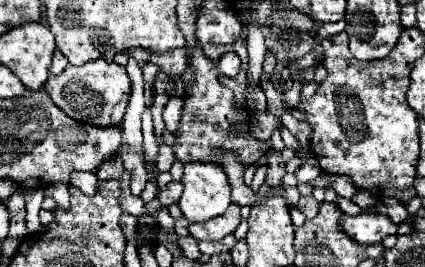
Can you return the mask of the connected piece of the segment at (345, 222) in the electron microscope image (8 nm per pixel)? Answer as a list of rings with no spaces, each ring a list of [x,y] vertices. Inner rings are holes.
[[[363,212],[359,216],[343,216],[341,218],[343,230],[363,244],[375,244],[381,242],[389,234],[397,234],[399,224],[391,222],[389,216],[379,212]]]

